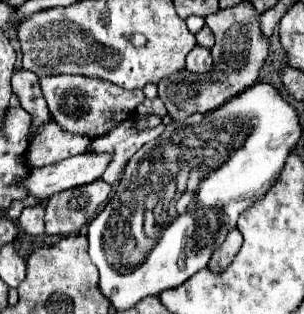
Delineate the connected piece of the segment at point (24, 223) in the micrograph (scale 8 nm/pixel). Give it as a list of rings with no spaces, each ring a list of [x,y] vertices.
[[[42,204],[24,208],[20,218],[18,218],[22,230],[28,232],[28,234],[34,234],[34,236],[42,234],[44,232],[44,212],[46,212],[46,208]]]

